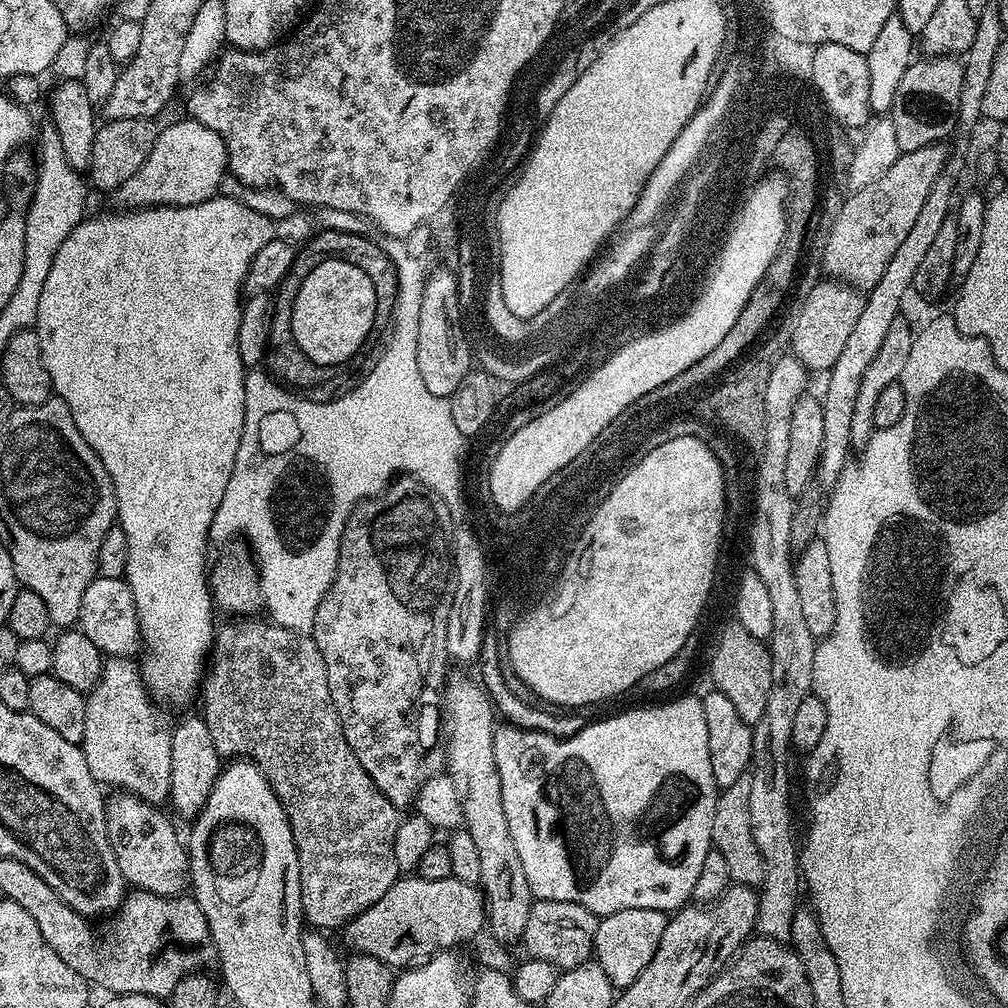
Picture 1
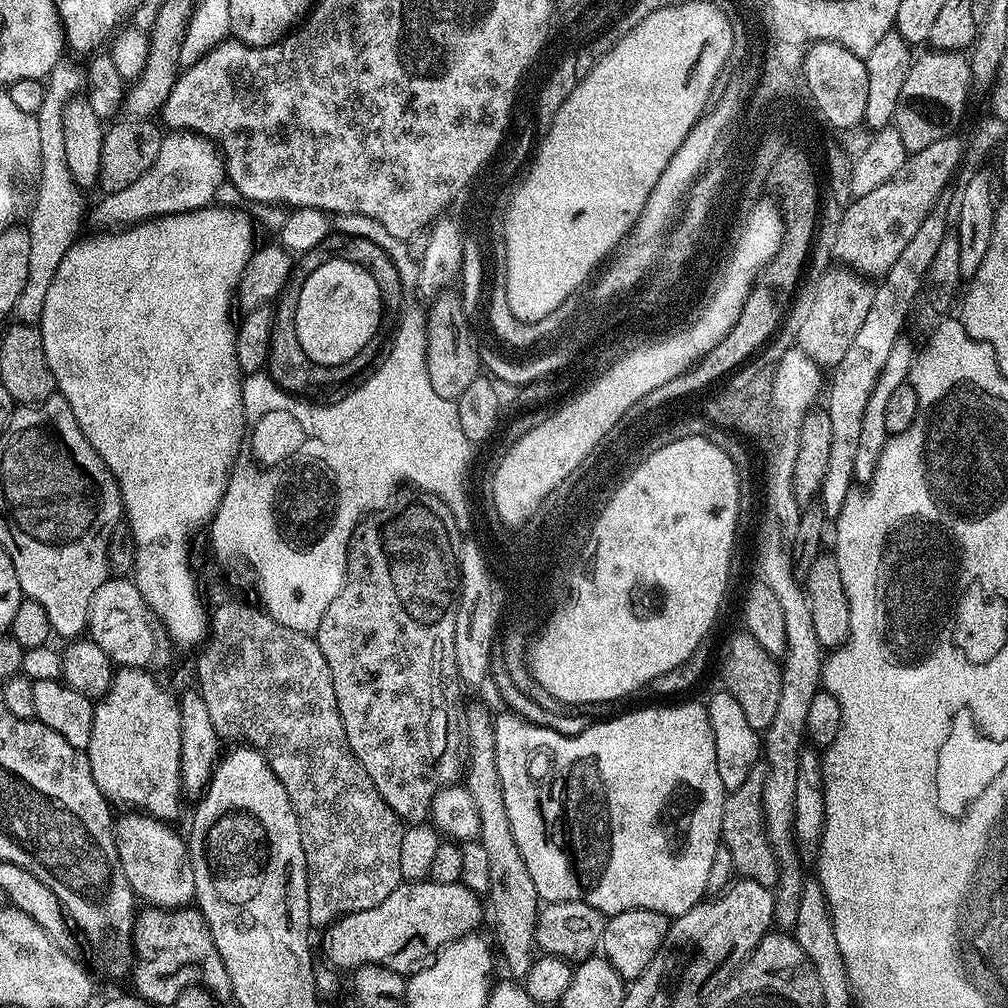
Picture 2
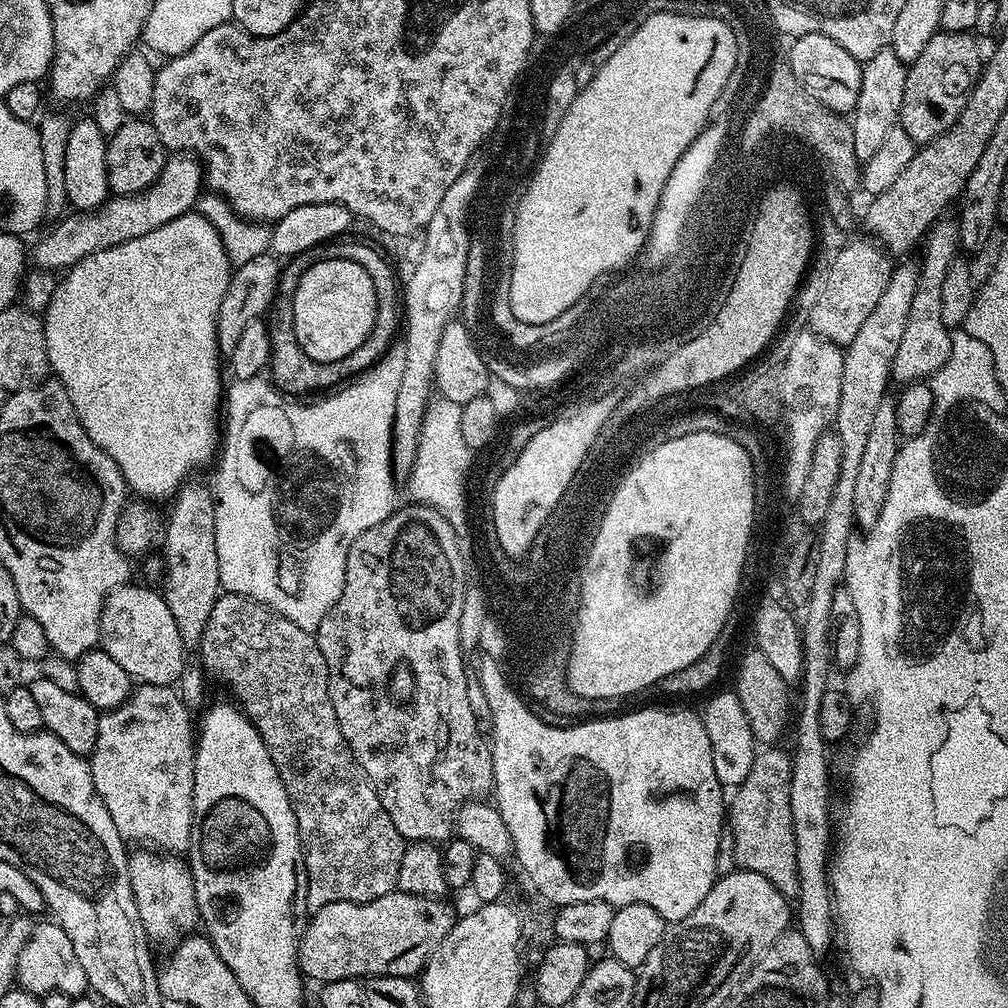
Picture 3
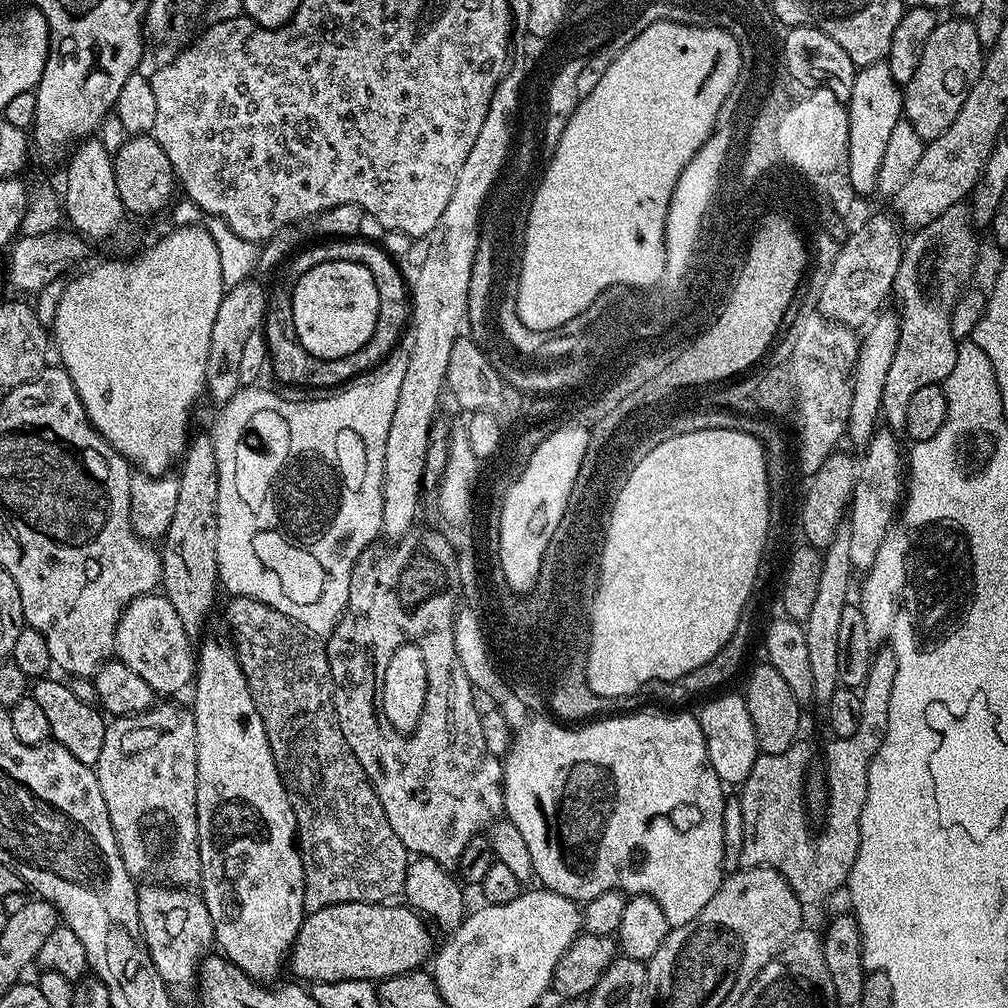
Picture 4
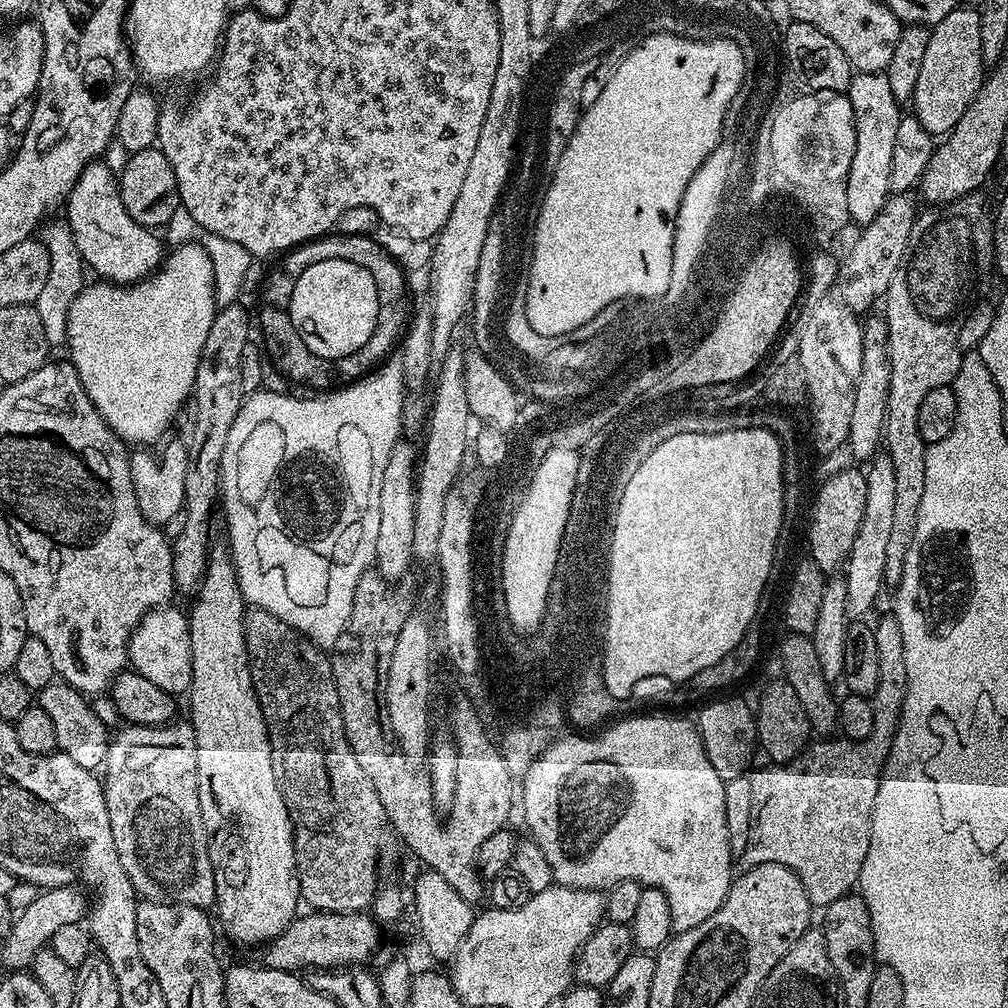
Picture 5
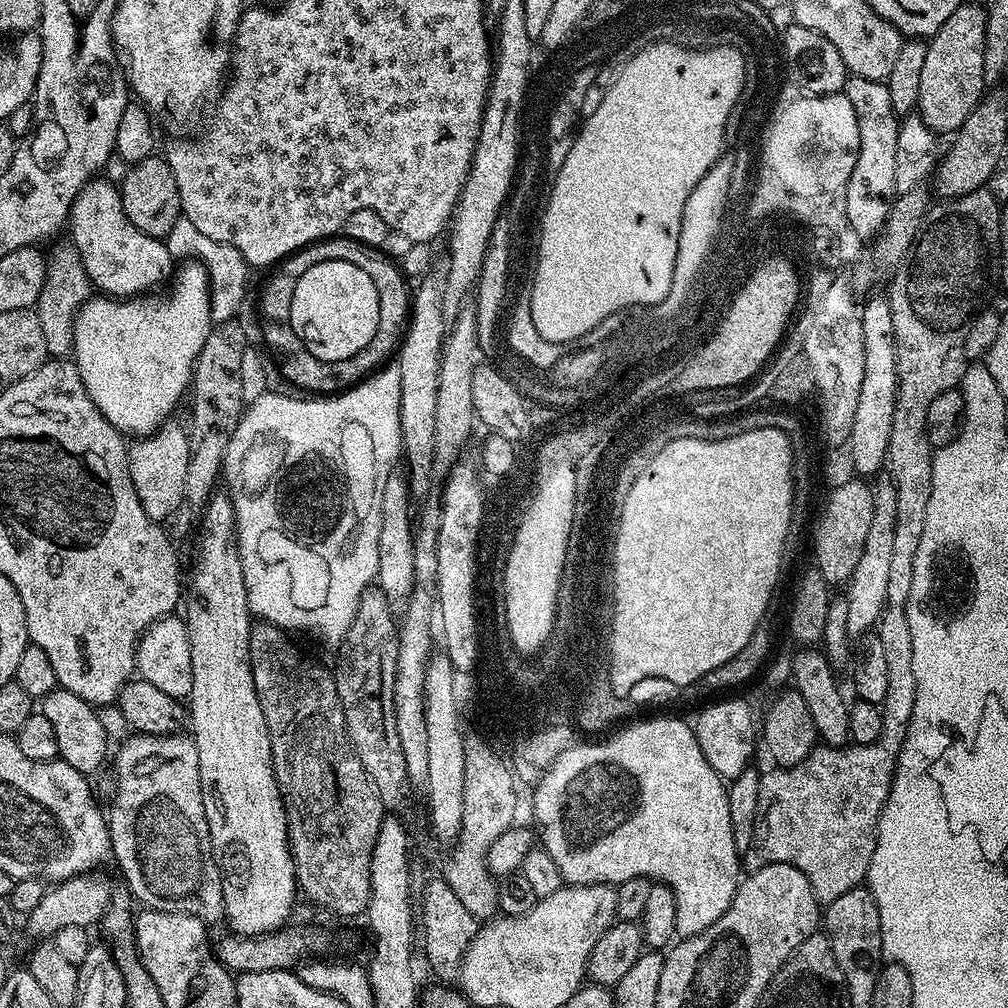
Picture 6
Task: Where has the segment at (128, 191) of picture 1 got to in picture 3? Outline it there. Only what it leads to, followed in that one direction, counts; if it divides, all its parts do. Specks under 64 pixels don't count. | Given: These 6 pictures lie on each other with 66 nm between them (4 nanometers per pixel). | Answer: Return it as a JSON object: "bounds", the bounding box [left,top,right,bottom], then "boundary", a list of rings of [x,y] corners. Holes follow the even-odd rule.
{"bounds":[30,154,206,270],"boundary":[[[172,154],[164,161],[162,174],[154,181],[145,192],[139,192],[137,196],[112,196],[104,201],[101,208],[94,212],[73,211],[72,216],[65,215],[64,221],[56,225],[52,232],[48,232],[36,244],[36,249],[31,249],[30,256],[34,261],[35,267],[40,270],[67,270],[74,267],[82,258],[94,254],[98,250],[106,250],[110,246],[118,246],[130,238],[142,238],[142,234],[150,234],[158,226],[166,226],[174,218],[182,214],[193,211],[196,206],[196,199],[202,195],[202,189],[205,187],[206,177],[201,161],[192,154]]]}

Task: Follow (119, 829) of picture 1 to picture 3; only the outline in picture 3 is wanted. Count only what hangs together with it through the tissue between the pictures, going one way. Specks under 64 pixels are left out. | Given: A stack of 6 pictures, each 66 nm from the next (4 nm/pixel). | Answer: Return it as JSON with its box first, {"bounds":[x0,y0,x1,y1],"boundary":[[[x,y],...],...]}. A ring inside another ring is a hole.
{"bounds":[128,850,201,946],"boundary":[[[136,850],[128,857],[128,873],[130,886],[134,890],[134,902],[138,906],[138,918],[142,918],[144,933],[153,945],[175,946],[185,936],[197,931],[201,918],[187,859],[176,854]]]}

